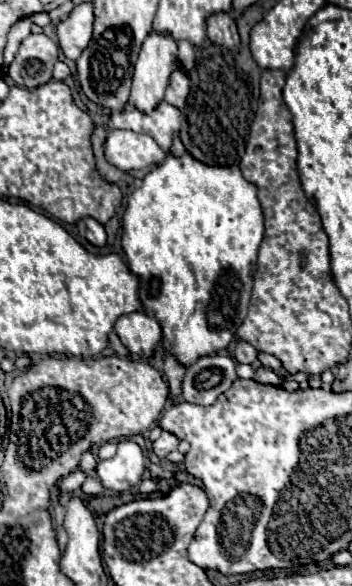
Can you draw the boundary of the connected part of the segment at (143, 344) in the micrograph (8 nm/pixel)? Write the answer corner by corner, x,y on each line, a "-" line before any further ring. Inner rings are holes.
132,312
132,314
124,314
116,320
114,326
116,334
120,336
122,344
138,356
152,356
156,344
162,338
162,330
160,324
144,314
144,312

